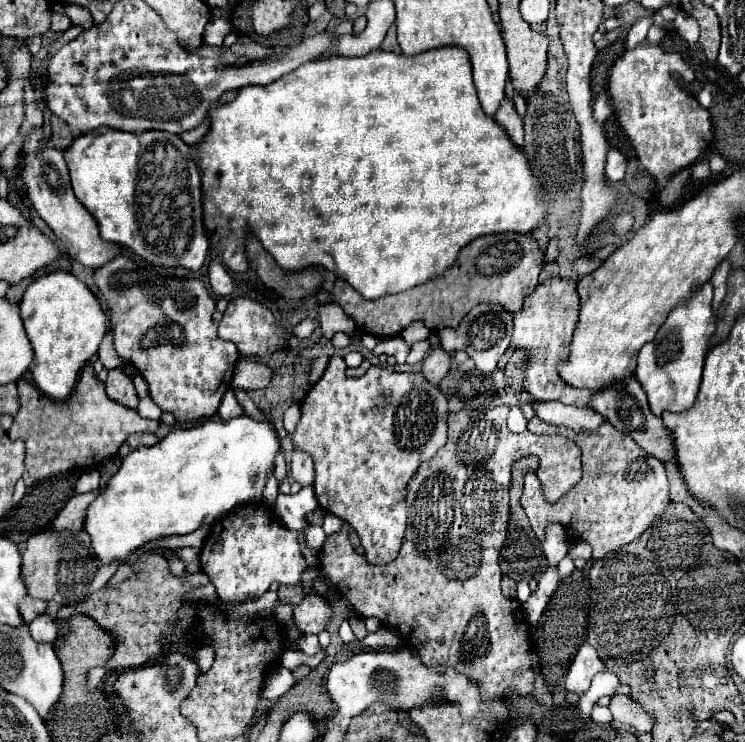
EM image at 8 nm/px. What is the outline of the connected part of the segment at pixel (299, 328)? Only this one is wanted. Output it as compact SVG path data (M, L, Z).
M304 319L304 321L300 321L298 325L292 327L292 333L294 333L296 337L300 337L300 339L310 337L312 331L314 331L314 319Z

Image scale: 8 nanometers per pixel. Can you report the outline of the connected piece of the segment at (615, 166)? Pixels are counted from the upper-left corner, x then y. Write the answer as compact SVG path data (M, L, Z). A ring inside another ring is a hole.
M610 149L610 153L606 157L608 157L606 159L606 179L622 181L624 173L626 173L626 157L616 149Z

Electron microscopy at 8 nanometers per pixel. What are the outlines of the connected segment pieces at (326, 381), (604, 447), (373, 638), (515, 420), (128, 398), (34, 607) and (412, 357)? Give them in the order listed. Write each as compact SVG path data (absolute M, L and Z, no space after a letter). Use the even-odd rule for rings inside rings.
M330 357L322 379L304 395L302 417L292 435L294 449L306 451L314 459L314 489L320 509L350 523L364 547L366 561L386 565L394 561L404 543L406 531L406 483L420 463L432 459L446 443L448 403L442 391L430 385L422 373L396 373L372 365L362 377L346 377L342 357Z
M532 417L528 421L528 431L536 435L558 433L572 439L582 449L582 479L556 503L546 501L540 481L536 481L536 473L524 475L522 507L540 541L544 539L544 531L550 523L560 523L566 531L590 543L592 559L600 559L606 553L634 541L662 515L670 503L664 463L648 455L630 435L620 433L608 421L604 421L594 431L576 433L566 427L546 425L544 421Z
M380 629L380 631L376 631L376 633L368 633L362 641L352 641L352 643L348 643L347 646L354 650L358 649L358 647L392 647L392 645L396 645L398 643L398 637L396 637L396 631L392 631L392 629Z
M512 407L512 409L510 409L508 429L510 429L512 433L522 433L522 431L526 431L526 419L524 419L520 407Z
M112 369L112 371L108 373L106 393L108 393L114 401L118 401L118 403L122 403L122 405L126 405L126 407L130 407L130 409L136 409L136 407L138 407L138 395L136 395L136 391L134 391L132 379L126 377L126 375L122 373L122 369Z
M24 597L18 605L18 611L20 611L22 621L30 623L34 617L38 617L38 613L46 611L46 603L38 601L38 599L32 599L32 597Z
M428 339L415 342L411 346L406 363L420 363L427 356L429 348L430 343Z

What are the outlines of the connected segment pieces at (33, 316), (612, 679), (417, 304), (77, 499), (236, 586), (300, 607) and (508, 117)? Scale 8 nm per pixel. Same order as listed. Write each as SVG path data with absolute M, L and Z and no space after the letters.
M54 271L54 273L48 273L48 275L42 275L42 277L34 279L26 287L26 291L22 295L22 301L20 301L20 313L22 313L24 329L28 333L32 349L34 349L34 361L30 363L28 369L32 373L32 379L36 381L36 387L44 395L48 395L52 399L54 397L66 399L72 393L74 385L76 385L80 369L96 355L98 345L100 345L100 341L106 335L106 315L104 315L98 299L72 273L68 273L68 271Z
M600 671L600 673L594 675L590 689L588 689L588 691L580 697L580 701L578 701L578 709L580 709L580 715L582 715L584 724L591 719L592 705L594 705L600 697L612 695L618 685L620 685L620 681L618 681L618 677L616 677L612 671Z
M530 233L484 235L462 247L460 255L454 265L446 269L446 273L408 291L368 301L346 281L338 279L330 299L336 301L364 333L380 339L400 335L404 327L416 319L422 319L428 329L458 327L458 323L474 307L474 303L478 305L482 301L498 301L500 305L504 305L504 309L510 309L512 313L522 309L522 297L536 289L538 275L544 263L544 253Z
M98 491L94 493L84 493L84 495L74 495L66 507L58 513L58 517L52 521L50 531L80 531L84 525L84 513L86 507L90 505L90 501L94 501L94 497L98 495Z
M264 503L236 505L224 519L210 527L210 535L200 549L202 571L214 583L222 601L244 601L268 591L272 581L296 585L306 569L298 545L298 531L290 531L276 521L274 511Z
M310 593L298 605L294 605L292 621L302 633L318 635L320 631L326 629L326 623L330 619L330 615L332 615L330 603L324 597L316 595L316 593Z
M504 99L498 113L494 115L494 121L506 131L506 135L512 139L516 147L524 147L524 129L522 129L522 119L516 113L514 105L510 99Z

